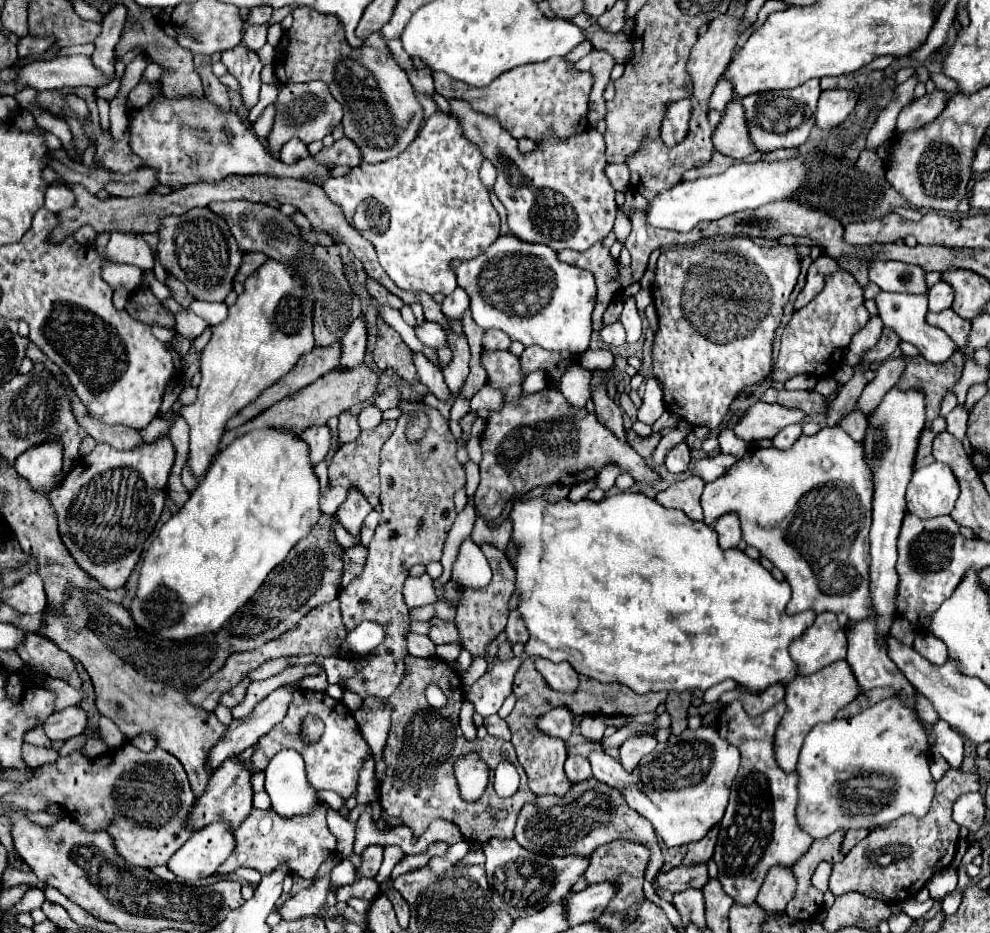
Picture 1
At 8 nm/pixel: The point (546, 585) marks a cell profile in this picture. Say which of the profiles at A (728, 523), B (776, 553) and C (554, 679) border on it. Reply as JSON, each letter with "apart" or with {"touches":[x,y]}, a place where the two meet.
{"A":{"touches":[718,541]},"B":{"touches":[790,599]},"C":{"touches":[560,661]}}

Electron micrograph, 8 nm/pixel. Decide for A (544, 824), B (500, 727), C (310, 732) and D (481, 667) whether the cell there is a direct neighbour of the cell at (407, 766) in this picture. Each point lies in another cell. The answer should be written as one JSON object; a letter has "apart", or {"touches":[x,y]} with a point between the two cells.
{"A":{"touches":[518,815]},"B":{"touches":[499,737]},"C":"apart","D":{"touches":[461,682]}}

